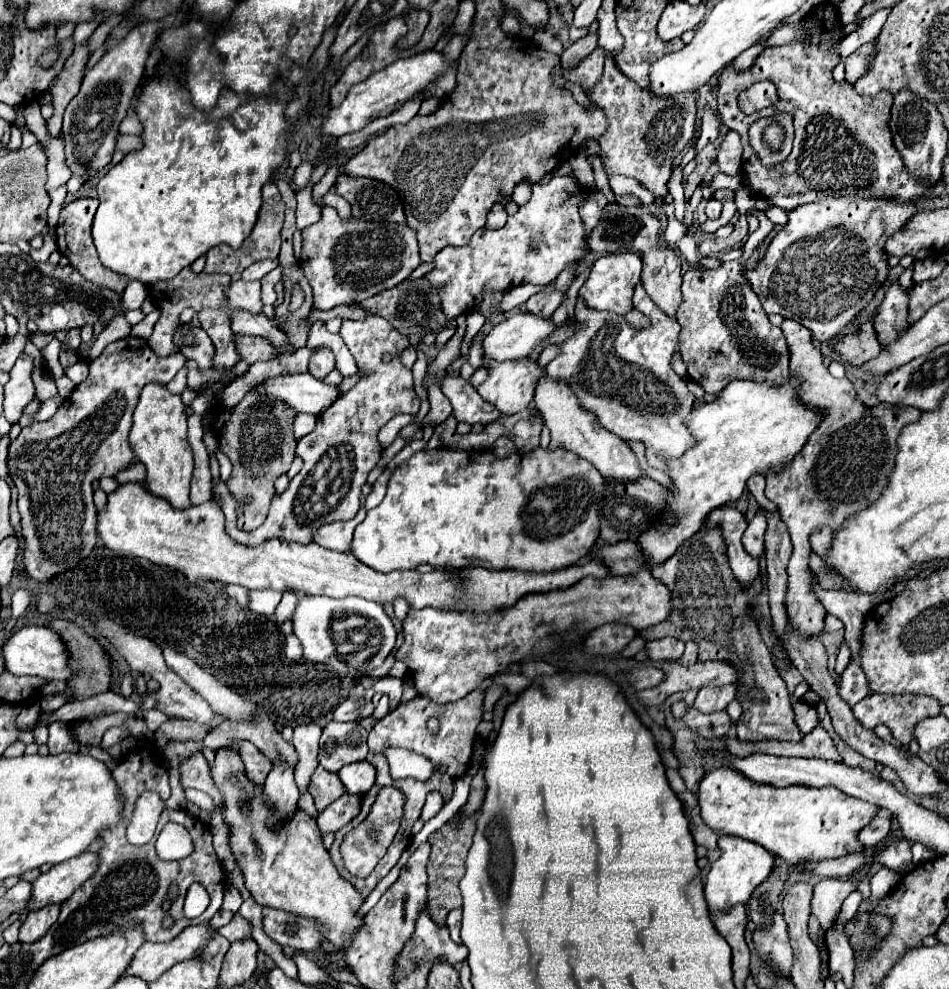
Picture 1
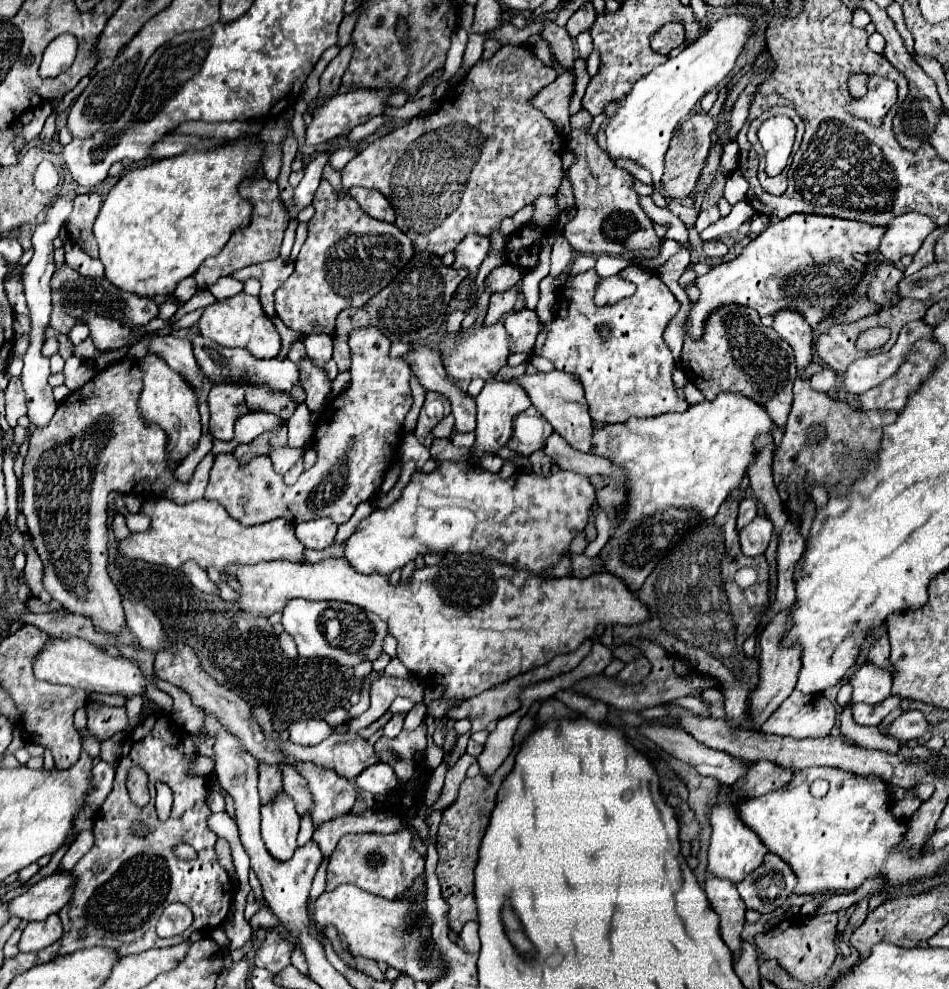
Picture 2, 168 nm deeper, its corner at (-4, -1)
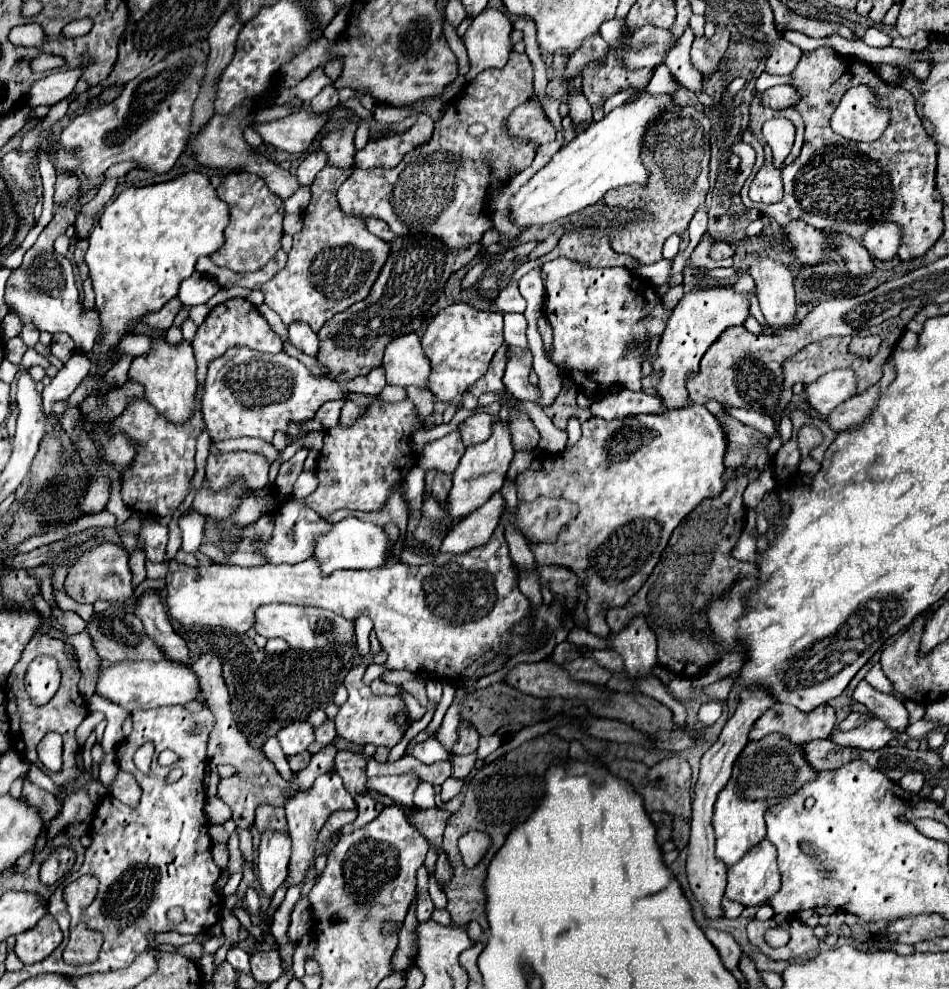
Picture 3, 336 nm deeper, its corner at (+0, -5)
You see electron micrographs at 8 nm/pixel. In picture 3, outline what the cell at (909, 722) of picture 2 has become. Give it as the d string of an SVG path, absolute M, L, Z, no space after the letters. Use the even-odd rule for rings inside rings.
M867 712L867 720L849 732L835 730L831 734L831 740L841 746L851 746L851 748L861 748L861 750L879 750L887 746L895 738L895 732L891 732L883 720L873 718L871 712Z

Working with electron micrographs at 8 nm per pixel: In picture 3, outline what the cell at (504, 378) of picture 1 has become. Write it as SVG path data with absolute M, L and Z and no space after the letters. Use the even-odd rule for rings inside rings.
M497 420L493 426L493 434L487 442L481 442L479 446L471 446L465 450L457 470L453 472L453 488L449 492L447 498L447 512L451 512L451 516L455 520L463 520L467 518L471 512L475 512L477 508L481 508L495 492L501 490L509 464L513 460L515 450L511 448L511 432L509 432L509 424Z

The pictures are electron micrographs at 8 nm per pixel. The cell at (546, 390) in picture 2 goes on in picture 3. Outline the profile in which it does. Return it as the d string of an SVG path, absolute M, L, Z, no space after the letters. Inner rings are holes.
M507 346L507 368L503 384L517 400L535 402L539 396L539 390L533 384L529 384L531 370L533 370L533 354L517 346Z

